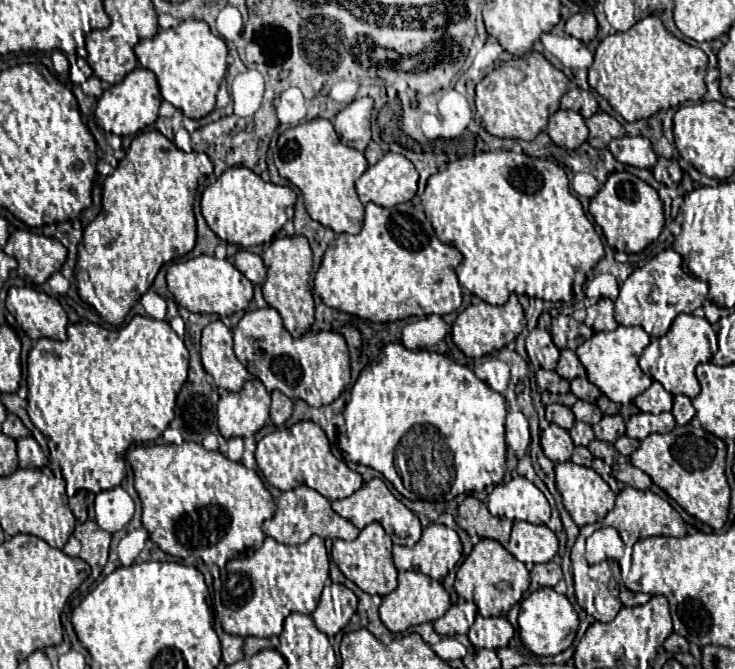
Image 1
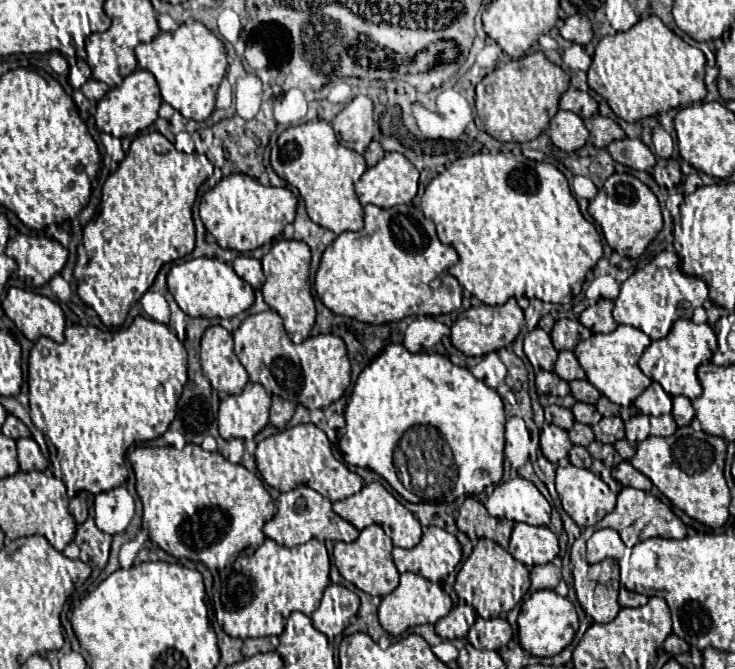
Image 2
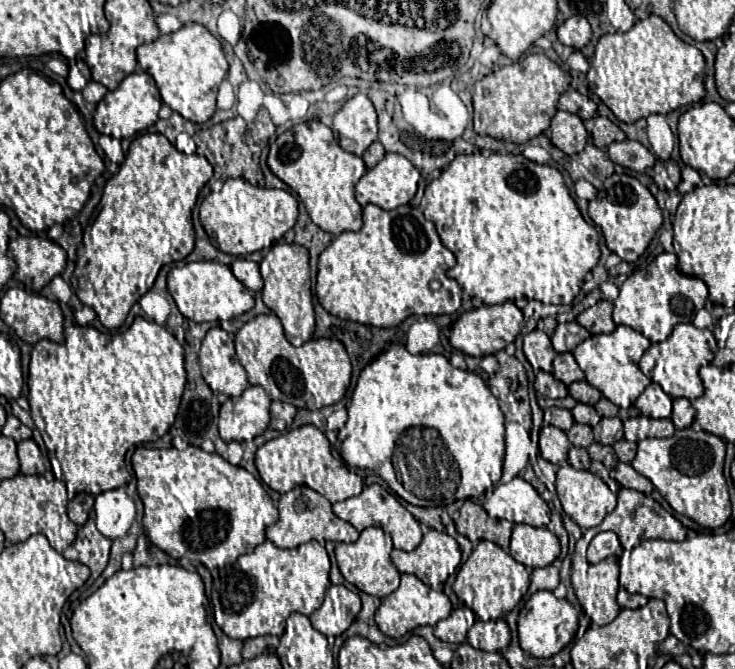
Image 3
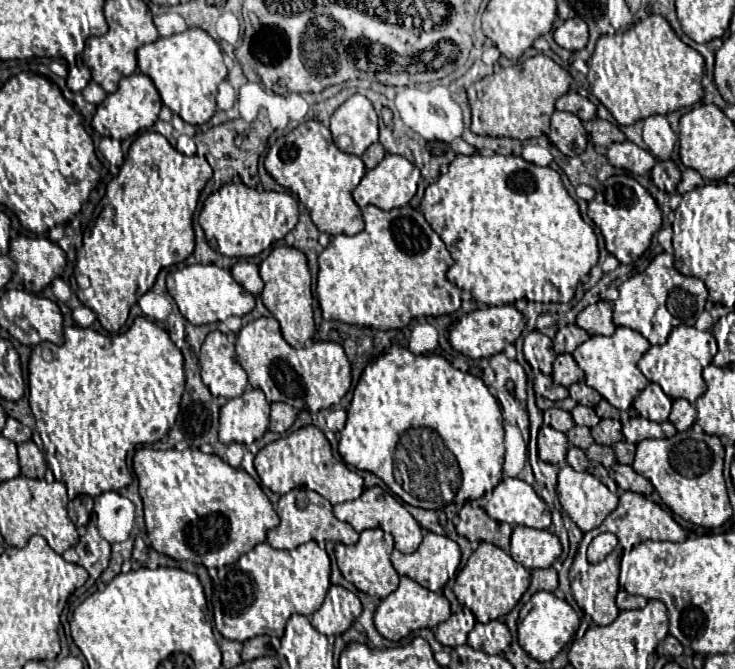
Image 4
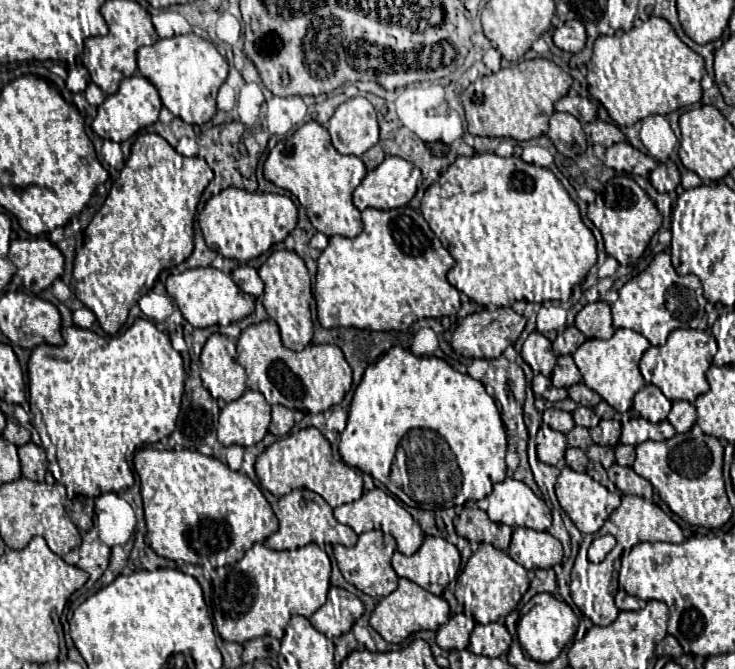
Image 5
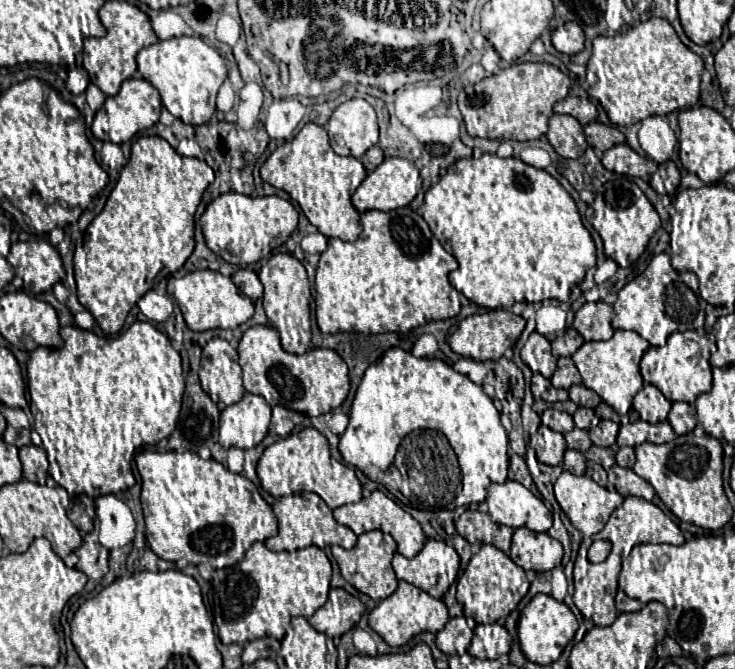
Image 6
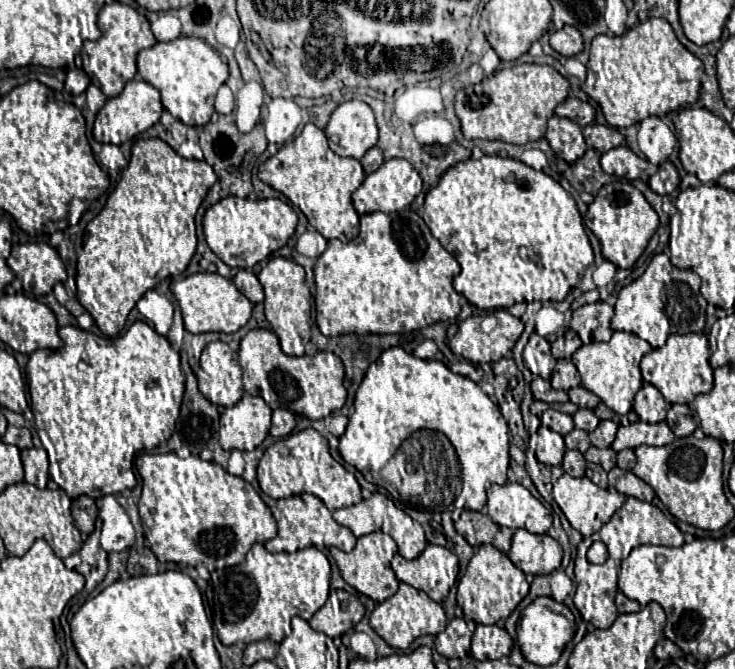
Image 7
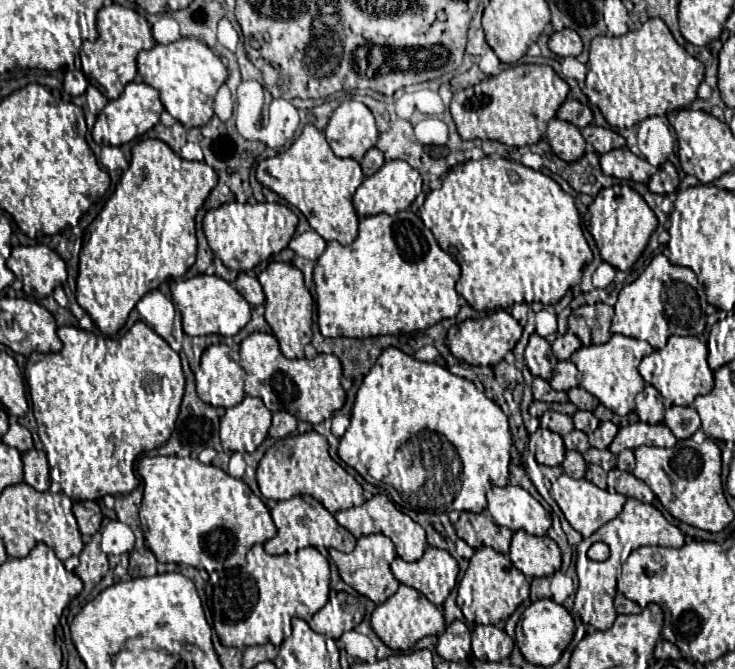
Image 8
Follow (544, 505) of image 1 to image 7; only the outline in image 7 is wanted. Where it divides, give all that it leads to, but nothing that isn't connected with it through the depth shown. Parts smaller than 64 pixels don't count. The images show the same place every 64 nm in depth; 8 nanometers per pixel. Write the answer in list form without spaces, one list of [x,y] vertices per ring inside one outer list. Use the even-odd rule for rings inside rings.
[[[506,482],[488,488],[488,514],[498,526],[510,530],[526,528],[532,534],[544,534],[552,526],[552,516],[522,484]]]

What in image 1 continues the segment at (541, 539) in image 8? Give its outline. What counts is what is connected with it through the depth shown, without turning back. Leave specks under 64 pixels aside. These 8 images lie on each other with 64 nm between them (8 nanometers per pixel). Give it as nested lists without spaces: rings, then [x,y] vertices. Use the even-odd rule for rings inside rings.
[[[520,520],[512,526],[508,552],[530,568],[554,558],[554,554],[558,552],[558,538],[544,524],[528,524]]]

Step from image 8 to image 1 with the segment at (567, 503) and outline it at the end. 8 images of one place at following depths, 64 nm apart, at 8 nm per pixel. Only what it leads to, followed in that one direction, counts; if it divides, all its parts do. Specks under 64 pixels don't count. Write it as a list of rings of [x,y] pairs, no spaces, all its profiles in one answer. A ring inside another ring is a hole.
[[[568,460],[568,462],[564,462],[564,464],[556,464],[554,472],[556,472],[556,488],[558,488],[558,492],[562,494],[564,508],[568,510],[568,514],[572,516],[572,520],[574,520],[578,526],[592,524],[592,522],[600,522],[600,520],[614,508],[616,494],[614,494],[614,492],[610,490],[610,486],[602,480],[602,476],[596,474],[592,468],[578,466],[578,464],[572,464],[572,462]]]

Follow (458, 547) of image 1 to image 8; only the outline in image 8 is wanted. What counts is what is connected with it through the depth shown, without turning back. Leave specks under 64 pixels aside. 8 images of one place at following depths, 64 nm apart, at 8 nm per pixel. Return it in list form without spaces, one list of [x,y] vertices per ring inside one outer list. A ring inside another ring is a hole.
[[[426,548],[424,556],[416,562],[406,562],[396,556],[392,574],[398,582],[422,592],[432,604],[442,606],[450,590],[456,586],[458,564],[446,550]]]

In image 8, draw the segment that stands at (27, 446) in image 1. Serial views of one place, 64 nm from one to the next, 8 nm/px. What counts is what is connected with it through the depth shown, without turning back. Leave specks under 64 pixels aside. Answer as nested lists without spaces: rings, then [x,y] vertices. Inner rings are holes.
[[[28,450],[22,452],[24,462],[24,482],[36,488],[38,492],[46,492],[50,486],[50,466],[44,450]]]

